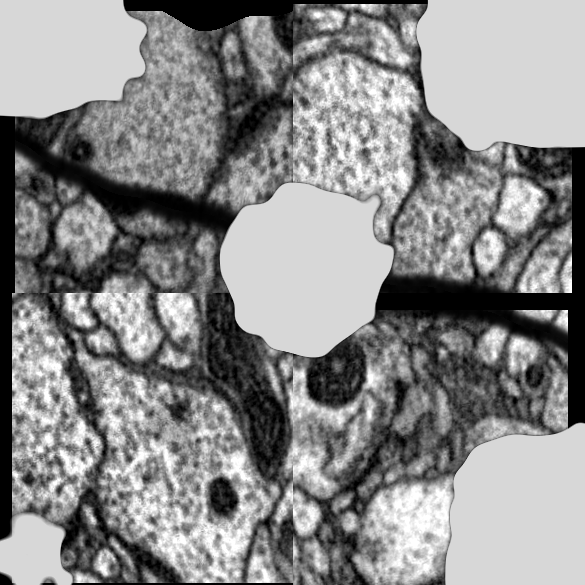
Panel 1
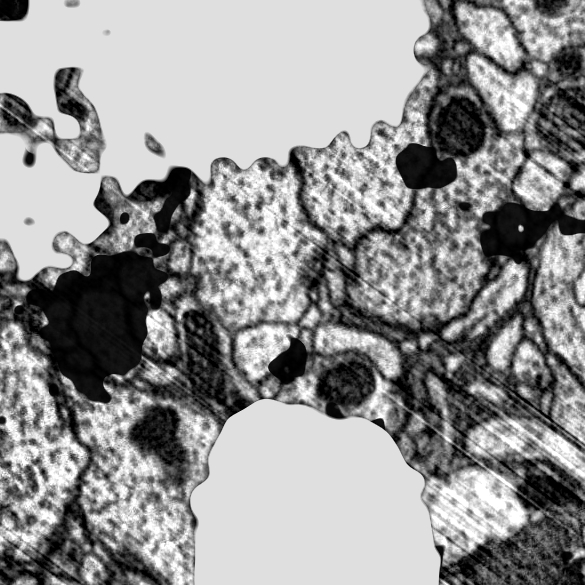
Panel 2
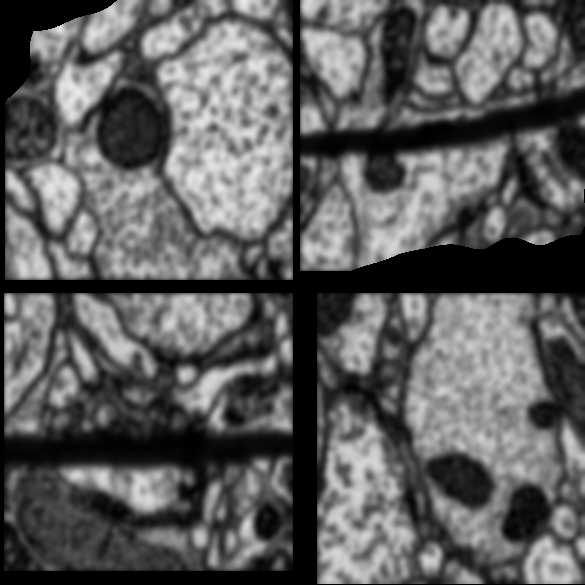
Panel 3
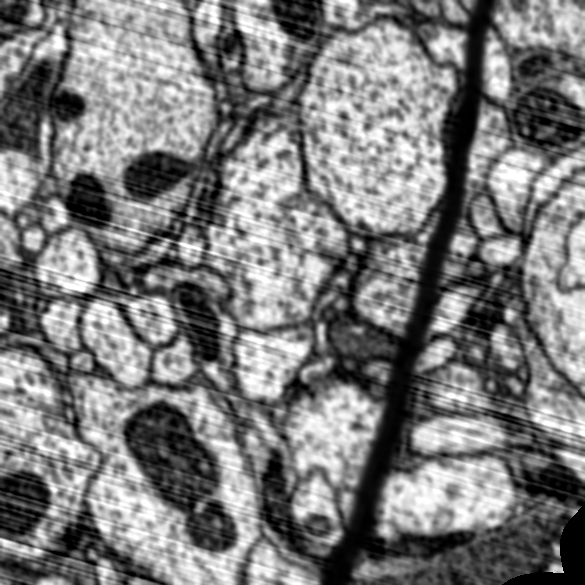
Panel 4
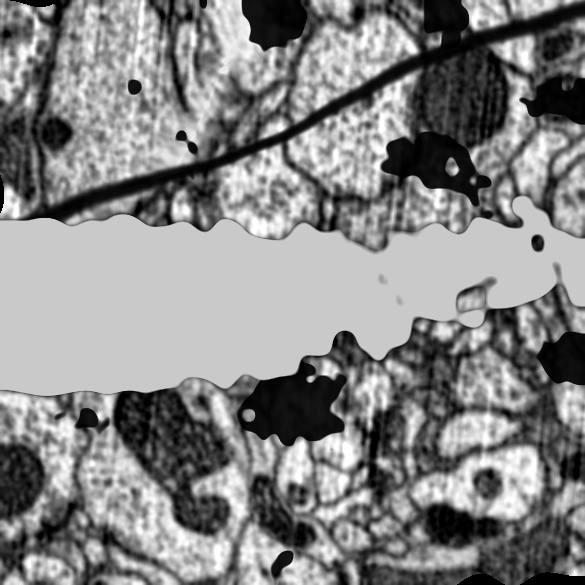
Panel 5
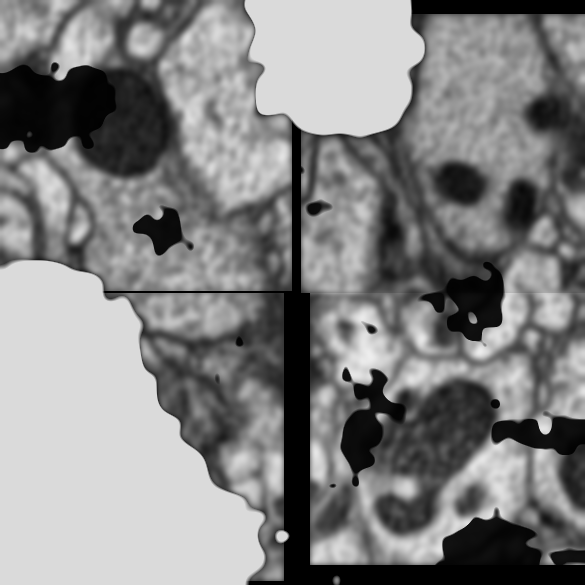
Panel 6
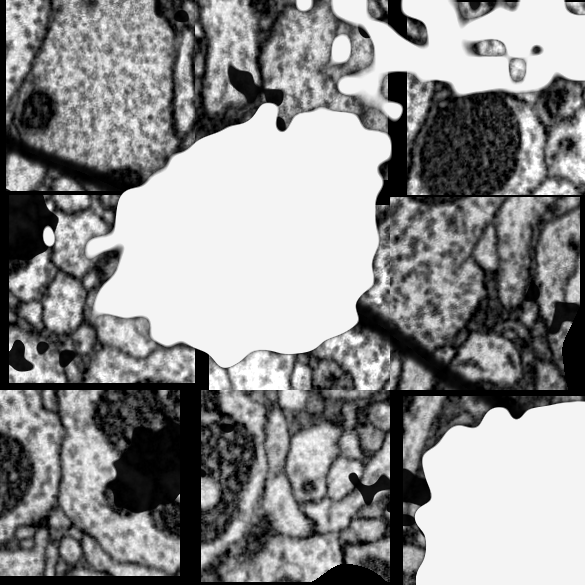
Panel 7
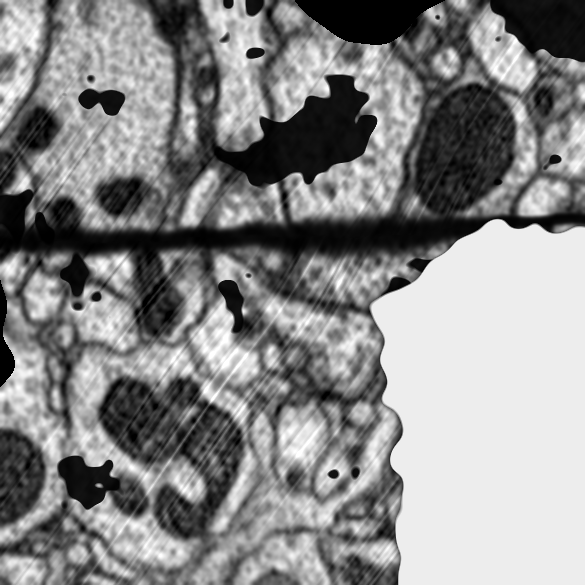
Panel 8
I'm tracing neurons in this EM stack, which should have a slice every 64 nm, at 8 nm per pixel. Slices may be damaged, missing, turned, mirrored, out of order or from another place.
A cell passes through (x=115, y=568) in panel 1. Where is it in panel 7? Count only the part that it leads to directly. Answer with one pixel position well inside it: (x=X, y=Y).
(x=72, y=551)

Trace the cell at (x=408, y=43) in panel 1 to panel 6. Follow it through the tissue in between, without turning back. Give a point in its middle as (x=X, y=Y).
(x=149, y=2)

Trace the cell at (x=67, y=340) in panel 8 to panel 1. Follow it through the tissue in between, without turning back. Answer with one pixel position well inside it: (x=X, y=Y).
(x=101, y=342)

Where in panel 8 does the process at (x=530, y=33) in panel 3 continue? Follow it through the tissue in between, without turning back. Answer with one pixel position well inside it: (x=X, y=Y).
(x=43, y=296)

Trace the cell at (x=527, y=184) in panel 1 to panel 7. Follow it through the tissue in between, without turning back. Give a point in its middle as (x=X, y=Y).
(x=517, y=217)

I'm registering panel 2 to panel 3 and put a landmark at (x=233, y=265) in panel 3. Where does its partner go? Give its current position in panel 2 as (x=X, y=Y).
(x=359, y=255)

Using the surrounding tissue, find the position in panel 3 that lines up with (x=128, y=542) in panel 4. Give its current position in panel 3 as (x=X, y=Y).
(x=472, y=189)

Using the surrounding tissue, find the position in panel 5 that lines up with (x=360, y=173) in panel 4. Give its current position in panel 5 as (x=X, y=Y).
(x=339, y=142)

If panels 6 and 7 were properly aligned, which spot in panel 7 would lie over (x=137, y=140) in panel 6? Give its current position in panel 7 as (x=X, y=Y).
(x=451, y=164)

